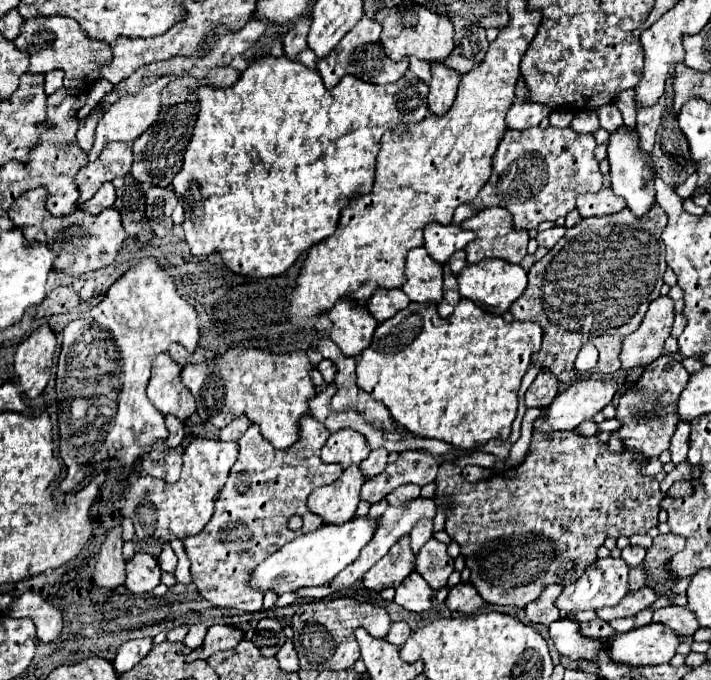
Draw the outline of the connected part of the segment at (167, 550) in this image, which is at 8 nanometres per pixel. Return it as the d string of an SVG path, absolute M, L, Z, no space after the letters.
M159 542L162 547L162 552L159 557L159 566L162 571L174 573L177 567L178 559L167 542Z

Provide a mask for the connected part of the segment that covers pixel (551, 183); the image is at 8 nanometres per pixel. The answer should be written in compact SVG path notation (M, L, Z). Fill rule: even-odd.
M532 127L532 129L524 129L524 131L508 129L504 133L504 139L498 145L494 171L492 171L490 179L480 189L480 193L474 201L470 201L470 203L462 205L462 209L458 207L454 211L452 223L460 225L464 219L468 219L468 217L476 215L478 211L492 207L492 205L508 209L514 217L516 229L536 229L542 221L556 221L558 217L566 217L566 213L576 207L578 193L586 193L586 191L594 193L602 187L602 173L598 169L598 161L594 159L594 147L596 147L596 141L592 135L576 133L572 129L556 129L556 127L546 127L546 129Z

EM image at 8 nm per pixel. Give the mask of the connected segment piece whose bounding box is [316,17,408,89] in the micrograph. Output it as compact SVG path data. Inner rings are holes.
M362 17L358 21L358 25L342 37L340 45L336 45L336 49L332 49L332 53L324 59L318 59L318 73L326 85L326 89L332 89L344 75L356 75L358 79L364 79L368 83L394 83L398 81L406 69L408 69L408 61L402 59L402 61L392 61L390 57L384 55L384 51L380 49L380 23L374 21L374 19L368 19L368 17Z

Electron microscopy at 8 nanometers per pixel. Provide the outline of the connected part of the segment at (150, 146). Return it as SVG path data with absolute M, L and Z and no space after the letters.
M176 77L164 91L162 91L162 109L158 115L158 121L150 125L136 141L134 141L134 165L132 165L132 175L136 181L158 185L158 187L168 187L174 179L174 175L182 167L184 159L184 149L192 137L194 121L196 121L196 103L190 101L188 89L200 87L202 81L194 77Z

